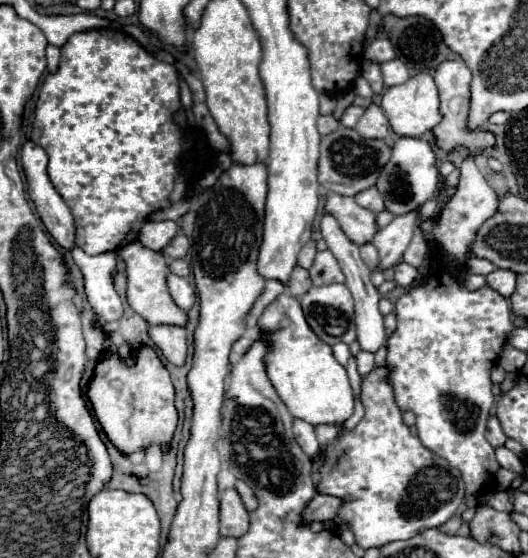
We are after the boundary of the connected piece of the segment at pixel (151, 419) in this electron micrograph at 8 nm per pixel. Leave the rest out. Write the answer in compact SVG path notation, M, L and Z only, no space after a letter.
M94 323L94 329L104 335L104 351L96 361L86 395L110 443L122 455L146 451L152 445L170 449L178 427L178 409L174 405L174 385L162 359L150 345L142 343L132 349L132 359L126 361L118 353L118 345L112 341L112 335L102 327L102 323Z

